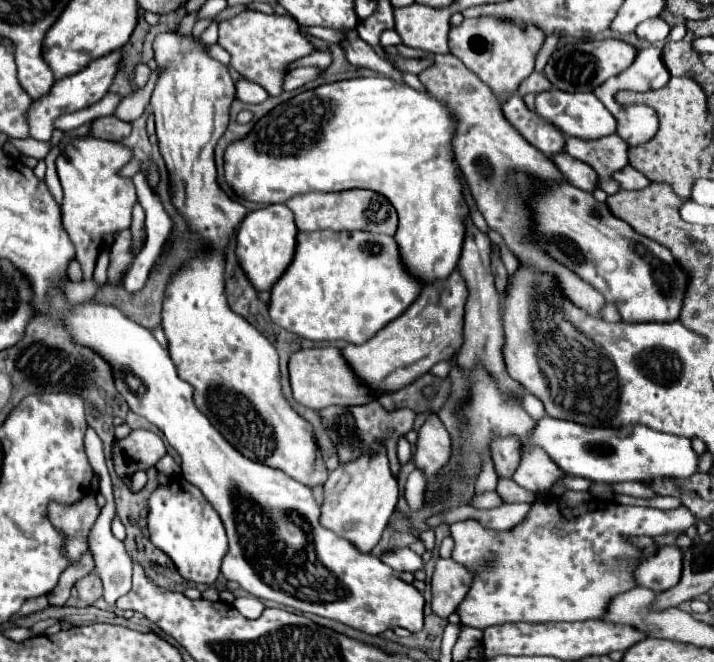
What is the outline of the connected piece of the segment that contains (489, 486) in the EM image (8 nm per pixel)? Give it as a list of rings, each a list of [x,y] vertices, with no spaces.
[[[486,457],[482,459],[482,469],[478,473],[478,481],[476,481],[476,493],[482,493],[482,491],[492,491],[496,489],[496,481],[498,481],[498,475],[494,471],[494,461],[492,457]]]

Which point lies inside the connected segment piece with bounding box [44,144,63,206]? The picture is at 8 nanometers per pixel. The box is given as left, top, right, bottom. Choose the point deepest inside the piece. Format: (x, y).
(51, 178)

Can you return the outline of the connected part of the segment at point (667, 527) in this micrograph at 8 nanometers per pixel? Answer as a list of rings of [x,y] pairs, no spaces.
[[[542,497],[532,503],[528,515],[508,531],[494,531],[482,527],[476,519],[466,519],[450,525],[450,537],[454,539],[452,559],[472,571],[472,583],[468,595],[456,607],[460,623],[466,627],[486,629],[492,625],[528,621],[588,621],[604,617],[610,601],[630,591],[636,585],[634,571],[642,551],[630,543],[632,537],[648,535],[656,537],[670,531],[686,531],[696,517],[678,507],[672,511],[620,505],[616,501],[590,501],[586,505],[570,507],[564,497]]]

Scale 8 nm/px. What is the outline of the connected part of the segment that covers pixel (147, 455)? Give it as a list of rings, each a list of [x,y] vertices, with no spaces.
[[[146,429],[130,431],[128,437],[116,441],[112,447],[114,467],[120,477],[134,475],[140,469],[148,471],[164,455],[166,455],[166,447],[162,439]]]

